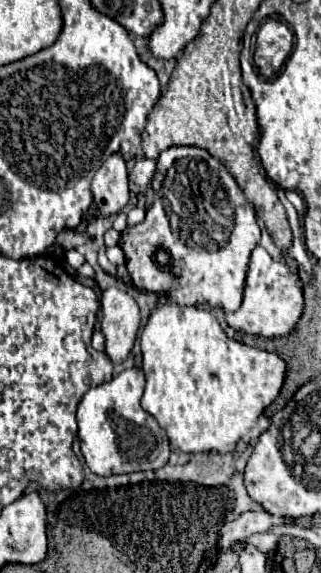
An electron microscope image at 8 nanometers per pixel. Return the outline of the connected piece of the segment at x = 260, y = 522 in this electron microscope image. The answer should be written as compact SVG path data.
M250 511L250 513L244 513L240 515L238 519L226 523L222 529L220 529L220 551L226 551L230 547L232 541L236 539L246 539L248 535L252 533L260 533L260 531L268 531L270 525L290 525L292 521L288 519L282 519L282 517L276 517L276 515L270 515L266 511Z

